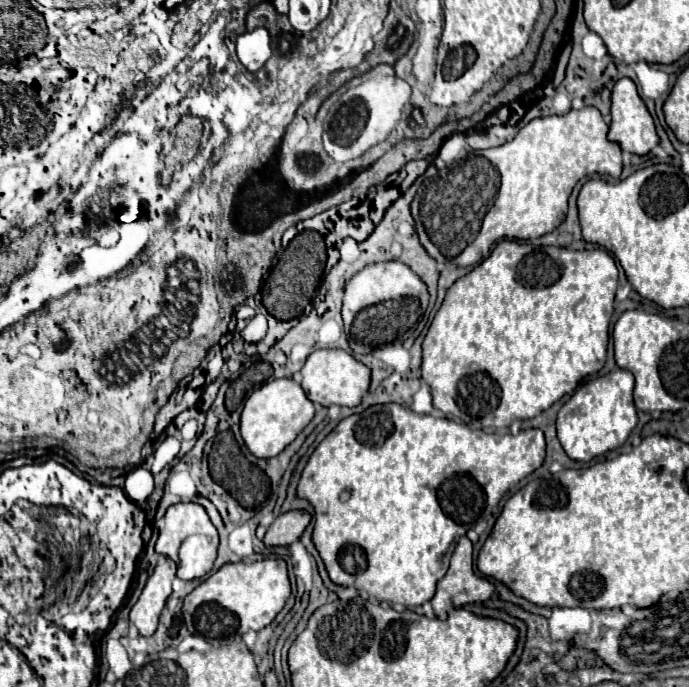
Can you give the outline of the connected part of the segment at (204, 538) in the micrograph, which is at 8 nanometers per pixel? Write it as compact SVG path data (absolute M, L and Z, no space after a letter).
M180 502L168 508L164 516L164 528L160 530L160 536L156 540L156 552L172 558L178 564L178 578L192 580L208 574L216 560L216 548L218 548L218 532L210 522L204 506L196 502L188 504Z

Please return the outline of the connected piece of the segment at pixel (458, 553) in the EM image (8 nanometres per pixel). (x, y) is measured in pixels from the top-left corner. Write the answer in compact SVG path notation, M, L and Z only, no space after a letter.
M462 536L450 558L450 568L442 580L432 602L432 608L440 620L446 618L450 608L458 608L472 602L484 602L494 594L494 584L474 572L472 542Z

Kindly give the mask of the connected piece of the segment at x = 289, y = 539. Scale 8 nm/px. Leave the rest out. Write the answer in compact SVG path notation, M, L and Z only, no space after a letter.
M290 510L280 514L272 526L266 530L264 544L266 546L290 546L300 540L304 528L310 524L310 514L304 510Z

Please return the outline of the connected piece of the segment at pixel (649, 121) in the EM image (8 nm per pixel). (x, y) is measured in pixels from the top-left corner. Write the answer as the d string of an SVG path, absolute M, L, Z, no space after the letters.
M620 78L612 90L610 140L618 142L622 150L640 156L648 154L660 142L654 118L630 78Z

